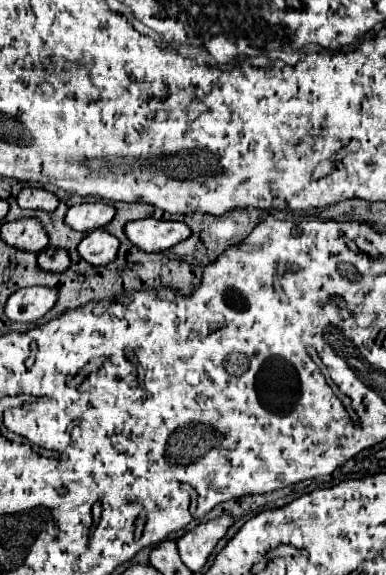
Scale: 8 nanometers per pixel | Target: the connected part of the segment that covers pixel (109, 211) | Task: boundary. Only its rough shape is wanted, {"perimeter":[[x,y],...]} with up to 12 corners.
{"perimeter":[[76,204],[66,214],[66,226],[92,232],[106,226],[114,206]]}

